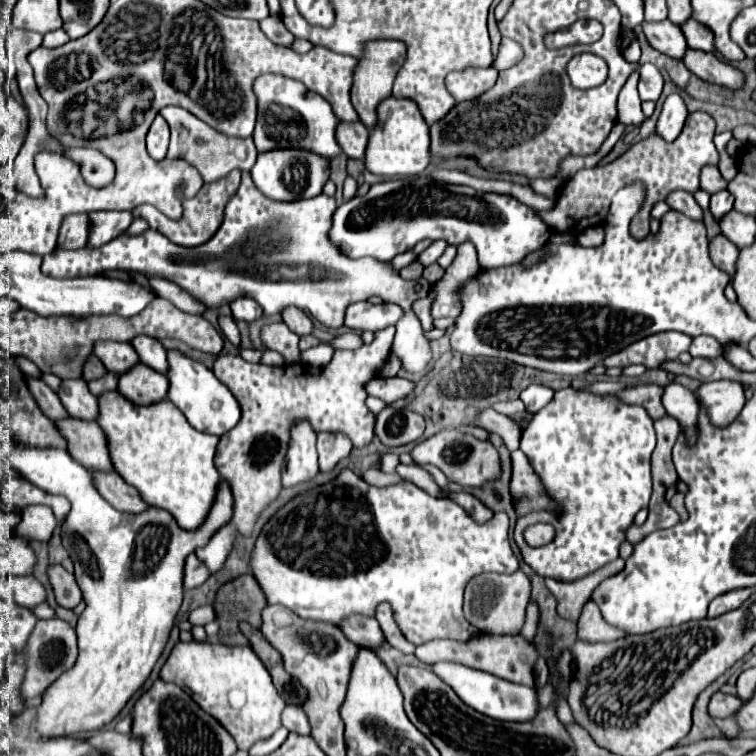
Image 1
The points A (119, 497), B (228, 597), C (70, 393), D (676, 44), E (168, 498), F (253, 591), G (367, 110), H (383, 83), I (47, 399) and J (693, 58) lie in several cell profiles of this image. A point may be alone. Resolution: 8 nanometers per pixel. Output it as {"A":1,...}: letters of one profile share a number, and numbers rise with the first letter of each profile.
{"A":1,"B":2,"C":3,"D":4,"E":5,"F":2,"G":6,"H":6,"I":7,"J":8}

